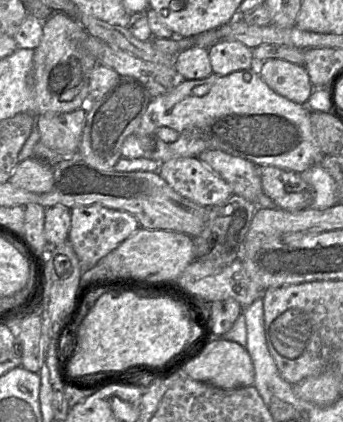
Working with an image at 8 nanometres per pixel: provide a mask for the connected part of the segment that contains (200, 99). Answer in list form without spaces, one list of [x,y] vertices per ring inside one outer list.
[[[255,64],[254,68],[236,71],[225,76],[212,73],[207,78],[197,80],[181,80],[171,91],[164,95],[153,98],[142,116],[138,129],[128,136],[122,144],[121,155],[128,159],[147,158],[152,159],[160,164],[171,159],[181,157],[198,157],[207,150],[219,150],[243,158],[253,162],[257,166],[272,166],[281,169],[301,173],[314,165],[322,163],[325,154],[318,146],[316,139],[312,133],[309,120],[309,110],[306,104],[295,103],[270,89],[268,85],[259,76],[259,64]]]

